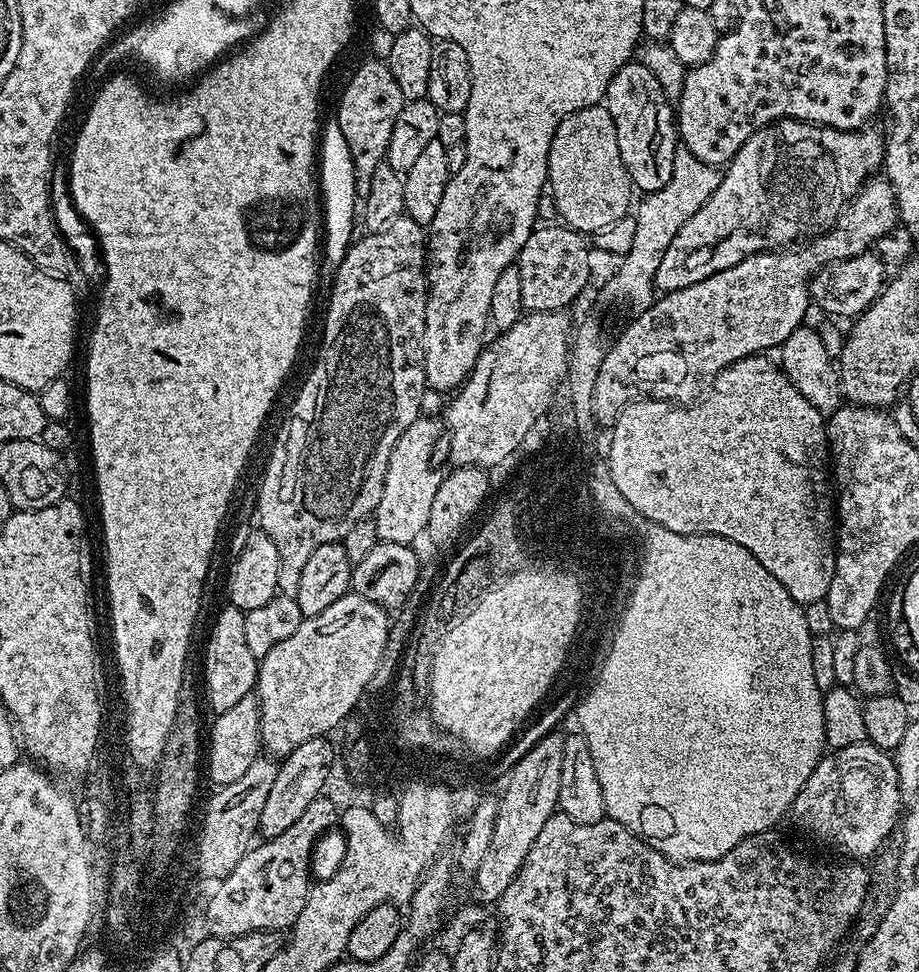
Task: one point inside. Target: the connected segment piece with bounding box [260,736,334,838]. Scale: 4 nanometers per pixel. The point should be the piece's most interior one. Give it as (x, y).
(300, 777)

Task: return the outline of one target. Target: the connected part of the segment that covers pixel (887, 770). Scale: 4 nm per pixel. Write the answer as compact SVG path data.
M865 742L829 751L820 759L818 766L814 766L814 774L806 778L794 798L790 820L814 839L837 848L844 855L841 857L864 858L860 856L874 855L884 839L897 831L897 817L902 812L900 800L895 759L885 749Z

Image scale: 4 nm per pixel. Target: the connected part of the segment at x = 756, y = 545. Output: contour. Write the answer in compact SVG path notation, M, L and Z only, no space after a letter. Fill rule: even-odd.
M757 354L734 361L711 381L707 395L691 406L677 406L668 400L633 399L632 403L626 406L626 410L620 412L616 425L610 430L612 441L608 444L606 459L610 466L610 478L614 478L614 486L618 486L618 494L622 494L626 502L630 502L632 511L637 517L645 516L648 524L657 524L678 534L721 536L730 538L730 542L738 542L738 546L746 546L746 550L754 554L754 558L758 558L758 562L762 562L762 566L770 570L770 574L778 578L782 586L786 586L786 594L790 594L794 602L805 606L808 603L828 599L836 565L838 512L834 507L834 488L830 483L830 449L826 416L816 410L793 386L791 378L781 365L776 360L775 362L767 360L768 358L767 355Z

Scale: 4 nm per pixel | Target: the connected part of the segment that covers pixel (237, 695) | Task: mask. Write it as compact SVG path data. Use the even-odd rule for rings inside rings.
M224 606L212 624L208 645L204 648L204 688L208 691L208 704L213 708L213 713L219 714L230 710L230 706L242 702L242 698L253 695L259 672L258 657L246 643L244 612L231 606Z

